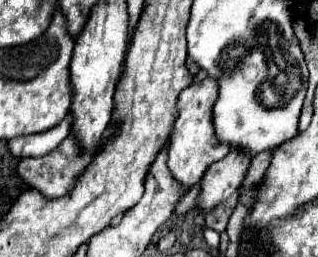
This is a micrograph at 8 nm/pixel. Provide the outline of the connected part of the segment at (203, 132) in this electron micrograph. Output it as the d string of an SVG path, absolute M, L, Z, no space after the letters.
M206 77L204 81L192 83L188 89L184 89L180 95L180 101L178 101L180 115L170 133L168 169L174 173L174 179L180 181L182 185L186 185L188 189L202 179L202 175L206 173L206 169L212 163L220 161L230 151L230 145L220 141L214 131L212 107L216 103L216 97L218 97L218 83L212 77Z

